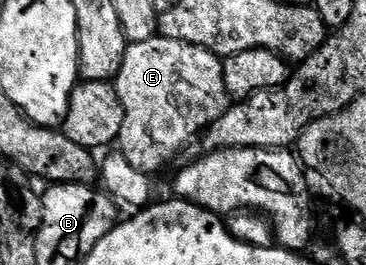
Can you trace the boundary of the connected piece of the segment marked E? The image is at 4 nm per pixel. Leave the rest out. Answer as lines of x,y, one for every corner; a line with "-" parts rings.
155,37
127,46
116,80
120,105
124,109
124,125
118,134
116,147
124,157
128,157
132,166
147,173
155,173
181,147
193,139
195,142
222,115
228,106
222,65
223,60
214,52
175,39

